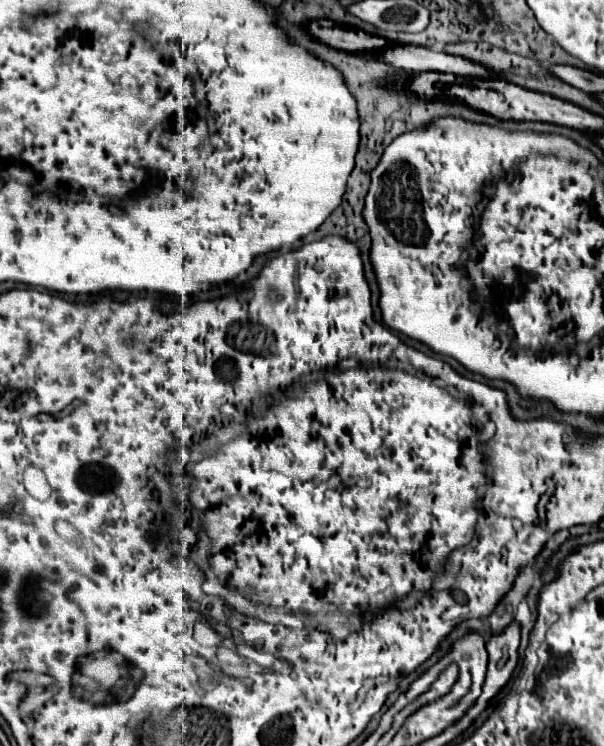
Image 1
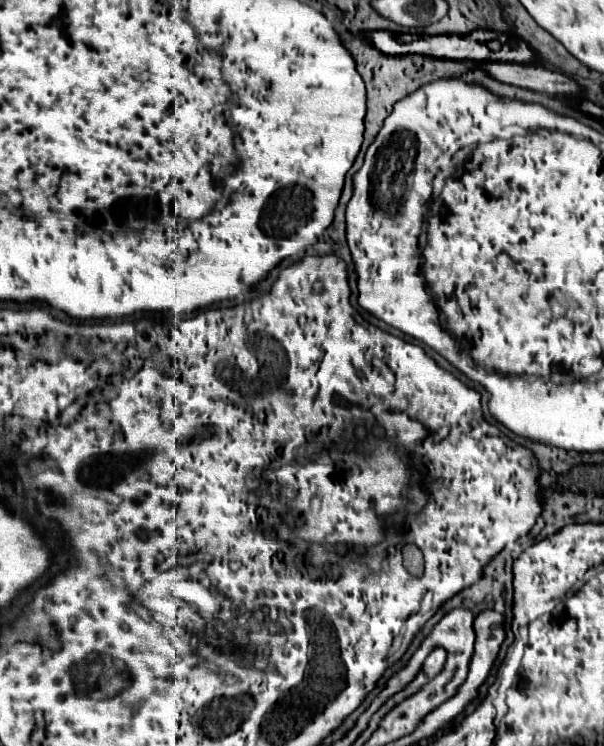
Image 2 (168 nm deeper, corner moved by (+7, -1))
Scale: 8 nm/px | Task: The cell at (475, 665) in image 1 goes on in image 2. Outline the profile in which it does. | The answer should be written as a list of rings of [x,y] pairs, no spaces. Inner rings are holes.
[[[459,607],[441,617],[433,631],[421,641],[417,651],[429,655],[433,647],[443,647],[449,649],[449,653],[461,653],[461,665],[469,665],[473,655],[473,641],[473,613],[465,607]]]

